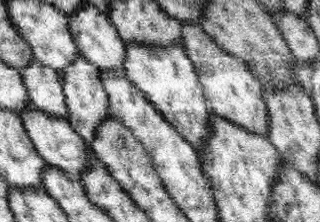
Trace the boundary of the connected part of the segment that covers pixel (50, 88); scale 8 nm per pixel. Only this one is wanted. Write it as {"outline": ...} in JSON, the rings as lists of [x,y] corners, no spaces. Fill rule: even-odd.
{"outline":[[[35,60],[19,70],[27,89],[30,108],[44,111],[54,118],[68,117],[68,107],[58,71]]]}

